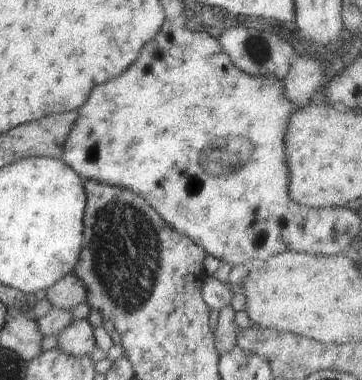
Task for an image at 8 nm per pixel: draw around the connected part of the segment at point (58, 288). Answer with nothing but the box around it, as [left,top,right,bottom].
[46,272,87,310]

